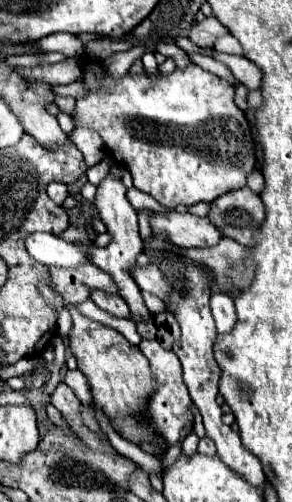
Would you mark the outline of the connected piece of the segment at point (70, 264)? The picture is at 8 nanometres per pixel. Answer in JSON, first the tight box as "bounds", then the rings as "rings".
{"bounds":[27,233,89,269],"rings":[[[31,233],[27,237],[27,249],[29,249],[29,255],[43,265],[75,269],[89,263],[87,255],[81,253],[77,245],[67,243],[61,237],[51,233]]]}

